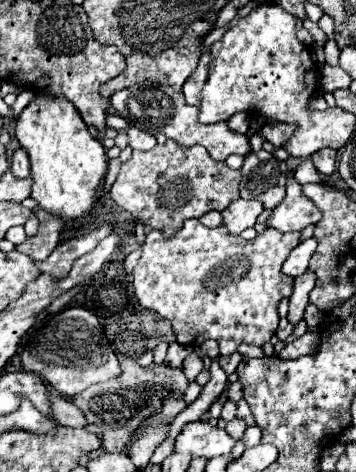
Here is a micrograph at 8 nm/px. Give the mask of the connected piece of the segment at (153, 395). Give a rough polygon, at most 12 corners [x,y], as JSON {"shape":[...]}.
{"shape":[[140,366],[86,388],[72,402],[120,452],[134,430],[184,394],[184,368]]}

